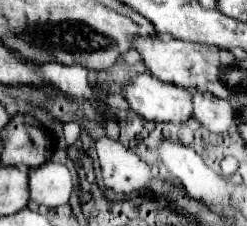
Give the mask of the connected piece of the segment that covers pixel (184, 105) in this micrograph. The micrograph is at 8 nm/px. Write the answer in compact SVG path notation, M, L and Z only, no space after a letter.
M147 72L131 76L123 84L121 94L131 110L145 120L185 122L191 118L191 94L175 84L161 82Z

